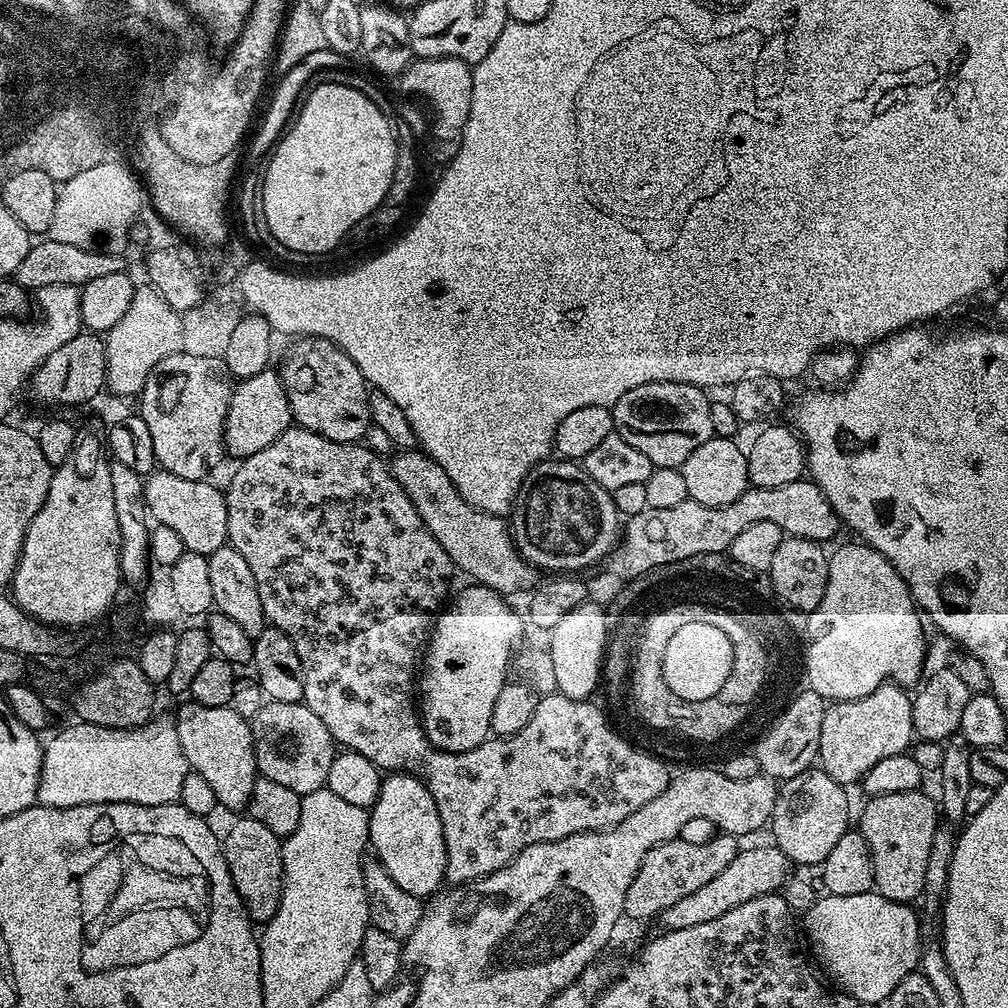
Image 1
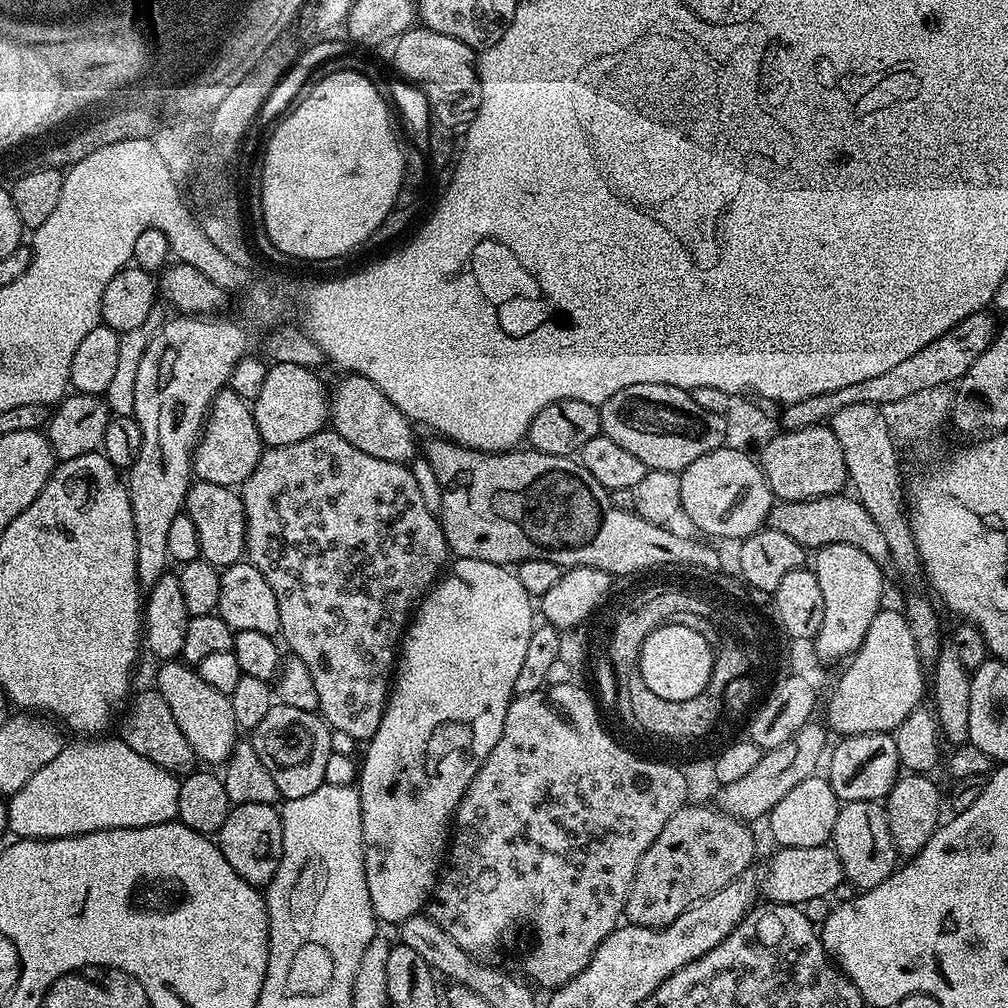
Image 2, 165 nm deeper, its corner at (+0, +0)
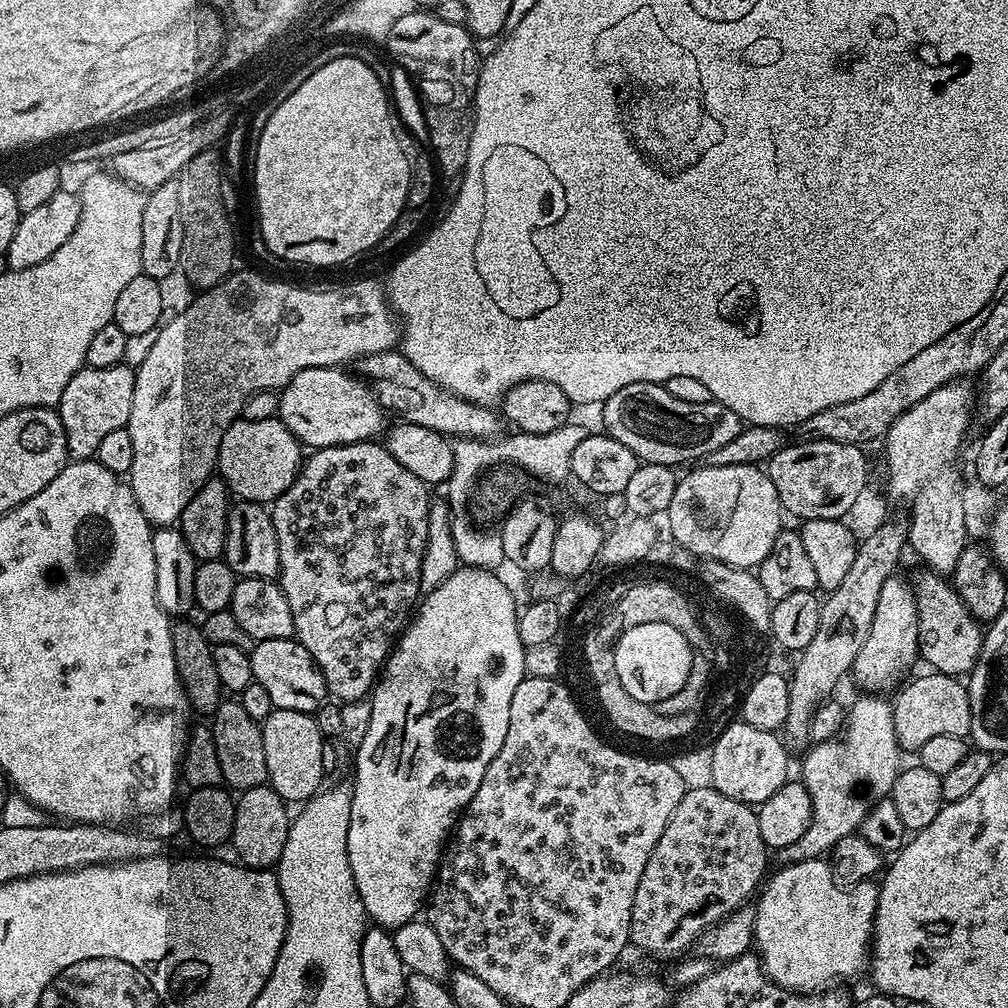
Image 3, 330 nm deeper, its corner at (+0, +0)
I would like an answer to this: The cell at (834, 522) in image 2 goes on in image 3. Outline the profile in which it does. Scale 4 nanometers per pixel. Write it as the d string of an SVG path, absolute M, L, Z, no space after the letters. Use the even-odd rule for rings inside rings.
M923 571L911 581L912 593L916 595L919 659L925 660L931 671L941 672L943 676L967 677L984 641L981 621L973 618L956 589L941 573Z

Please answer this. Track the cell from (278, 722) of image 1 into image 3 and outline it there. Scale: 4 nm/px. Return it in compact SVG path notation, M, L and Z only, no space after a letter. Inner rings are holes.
M273 708L262 721L262 750L266 750L268 784L286 802L307 802L321 791L325 783L322 746L326 743L326 736L320 733L320 727L321 721L315 715L281 708Z

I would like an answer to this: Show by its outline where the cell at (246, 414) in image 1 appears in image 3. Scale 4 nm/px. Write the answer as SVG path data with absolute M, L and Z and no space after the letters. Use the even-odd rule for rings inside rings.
M343 367L307 368L298 374L279 393L278 418L294 434L301 445L309 449L329 448L372 440L385 431L386 413L376 401L372 389L359 375Z

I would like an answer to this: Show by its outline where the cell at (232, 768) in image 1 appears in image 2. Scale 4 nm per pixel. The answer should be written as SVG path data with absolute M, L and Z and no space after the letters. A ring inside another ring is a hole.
M179 659L163 661L159 667L160 669L156 672L155 691L160 692L162 698L166 698L166 706L170 706L170 714L174 714L174 722L178 722L178 730L182 730L182 734L186 734L186 742L190 742L197 761L203 762L205 760L208 763L205 765L208 766L216 766L212 764L223 765L232 755L234 746L238 743L238 736L236 736L238 727L234 718L234 710L231 709L229 696L214 690L214 686L205 682L193 665L185 664Z

